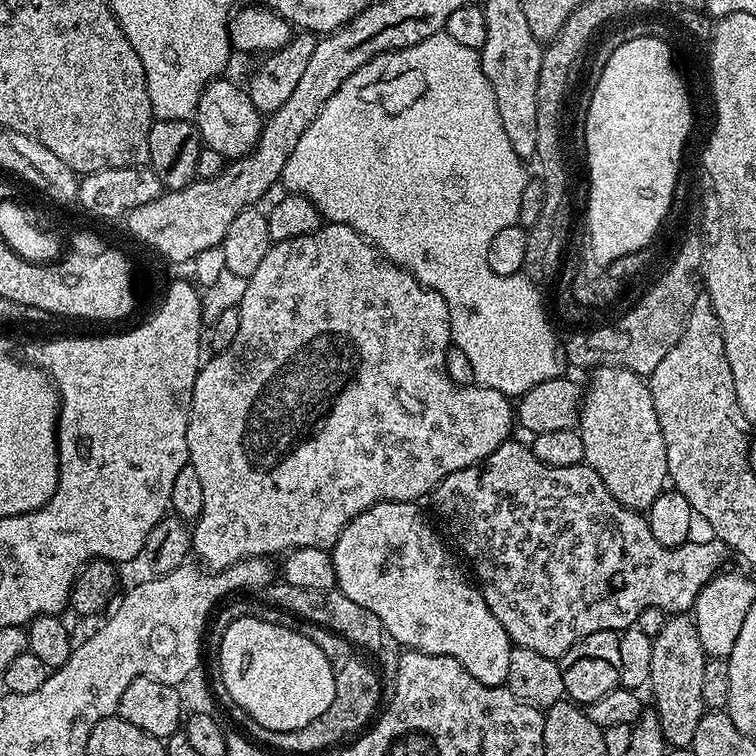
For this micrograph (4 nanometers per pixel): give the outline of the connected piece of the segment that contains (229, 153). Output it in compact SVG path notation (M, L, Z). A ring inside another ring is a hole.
M225 78L211 80L198 98L194 128L204 141L203 147L218 150L229 161L248 155L256 147L262 127L262 114L248 101L245 89Z

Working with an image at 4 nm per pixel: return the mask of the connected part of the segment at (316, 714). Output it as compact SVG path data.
M259 615L240 616L237 620L232 620L228 624L228 629L220 636L220 680L224 683L224 688L228 691L228 696L257 724L260 728L265 728L265 733L279 734L298 730L307 724L313 724L321 716L327 716L328 711L332 708L332 686L336 684L336 668L334 664L328 661L328 656L311 640L311 635L303 632L296 632L293 628L287 628L274 622L266 622Z

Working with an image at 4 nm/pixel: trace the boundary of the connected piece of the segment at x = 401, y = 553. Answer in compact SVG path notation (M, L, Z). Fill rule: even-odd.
M355 517L332 545L330 555L336 571L336 588L346 598L378 614L385 633L405 649L454 658L478 682L501 687L510 674L512 639L502 630L502 622L490 614L479 587L456 565L440 536L425 520L360 520Z

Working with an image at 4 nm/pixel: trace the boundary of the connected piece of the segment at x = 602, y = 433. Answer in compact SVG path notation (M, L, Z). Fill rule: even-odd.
M597 367L591 373L592 381L583 393L580 406L578 431L584 447L584 460L602 478L606 490L626 508L646 510L669 483L666 462L666 442L662 426L658 426L658 410L654 410L654 398L647 383L636 373L623 367Z

